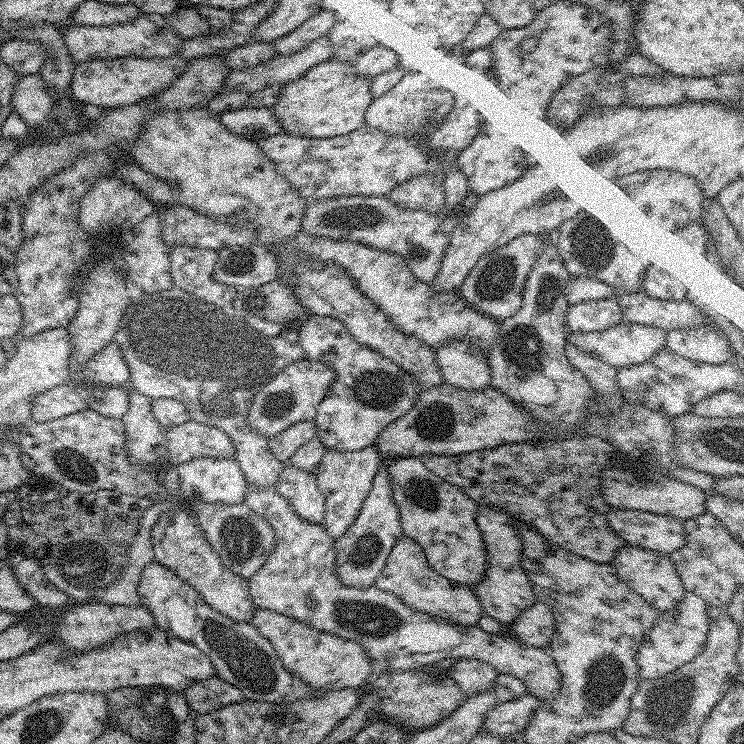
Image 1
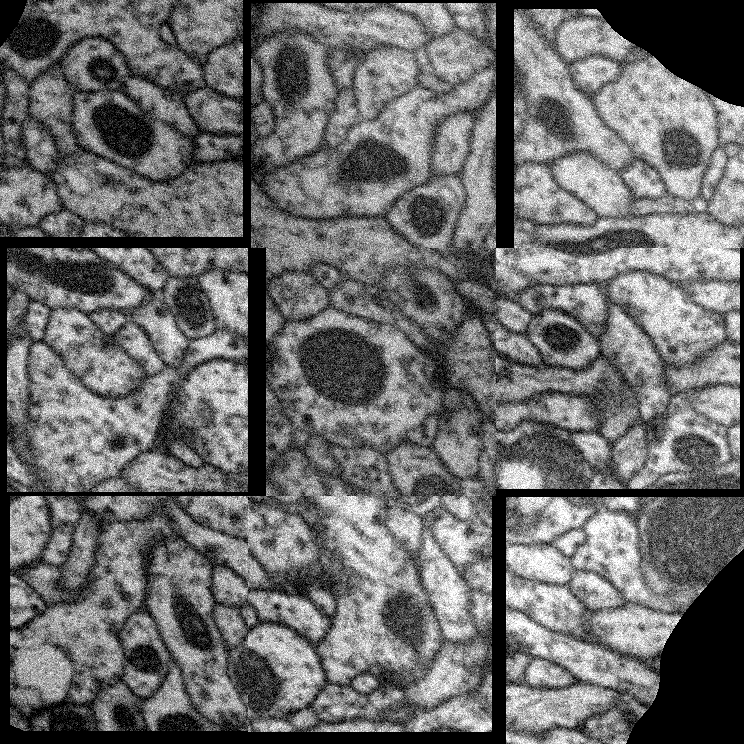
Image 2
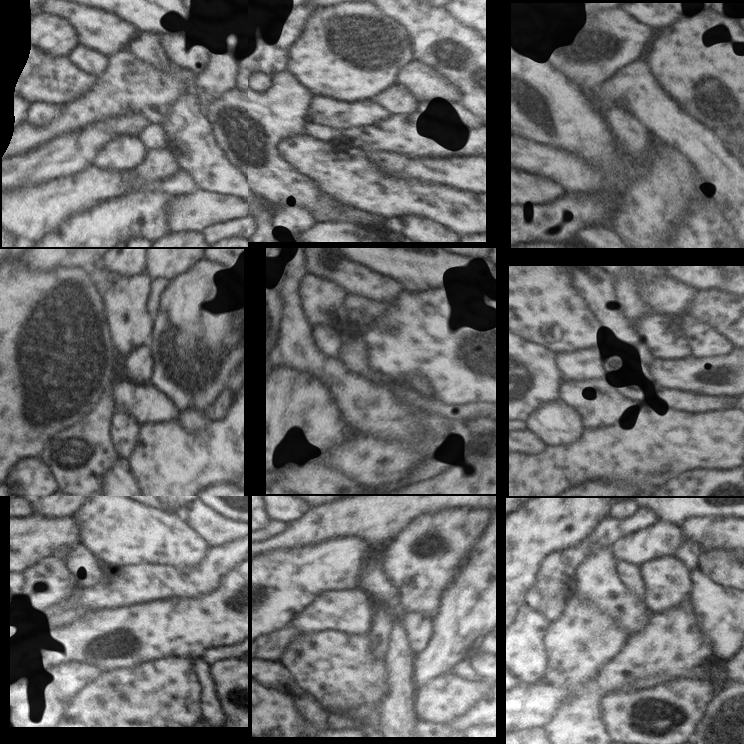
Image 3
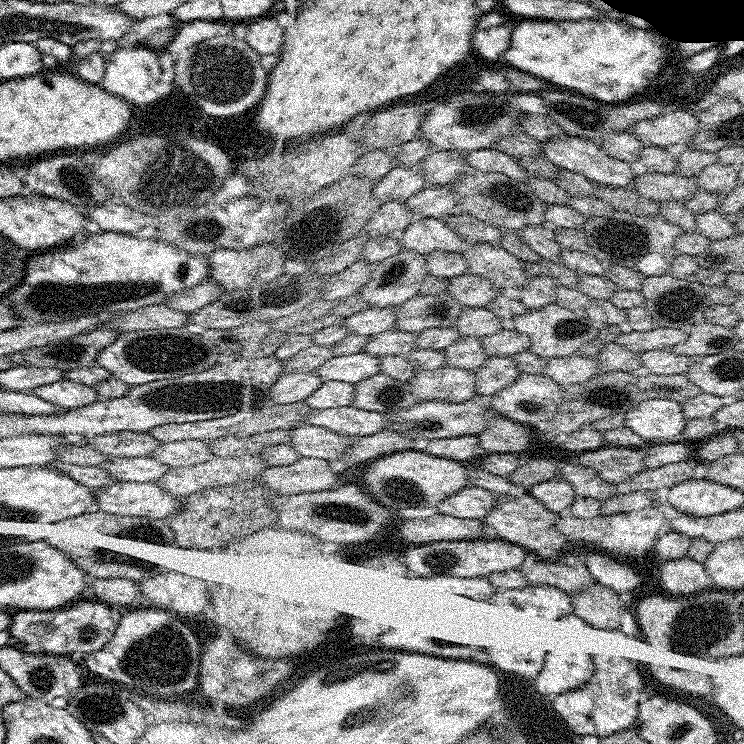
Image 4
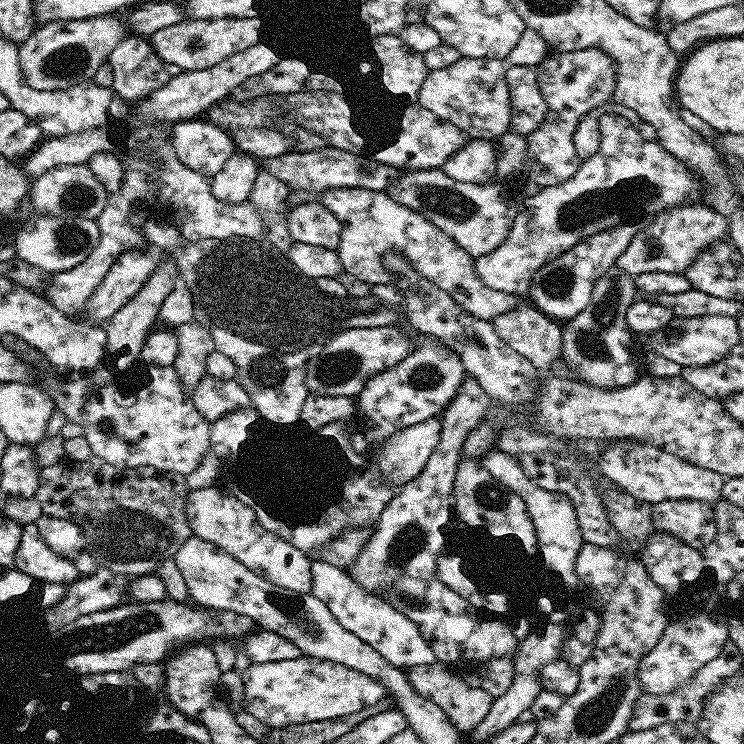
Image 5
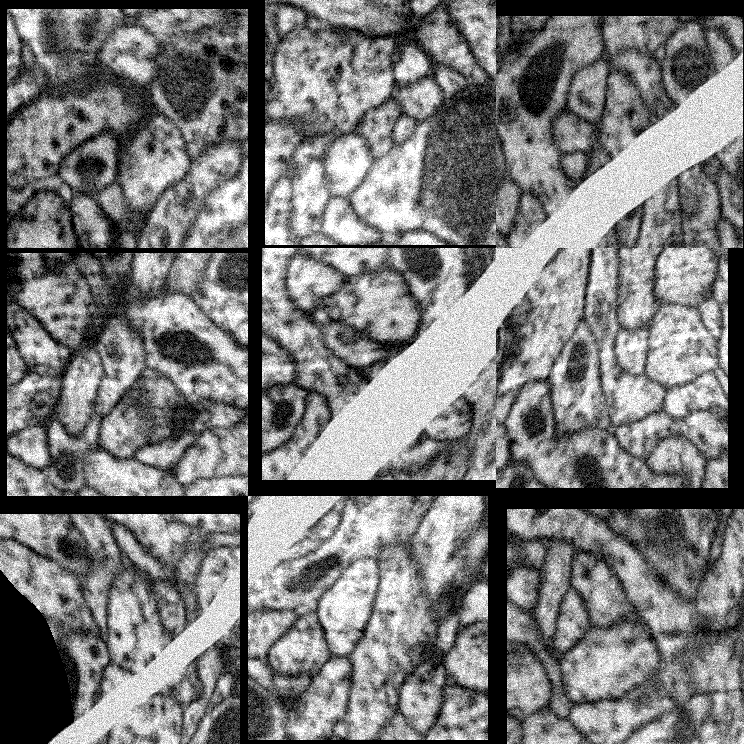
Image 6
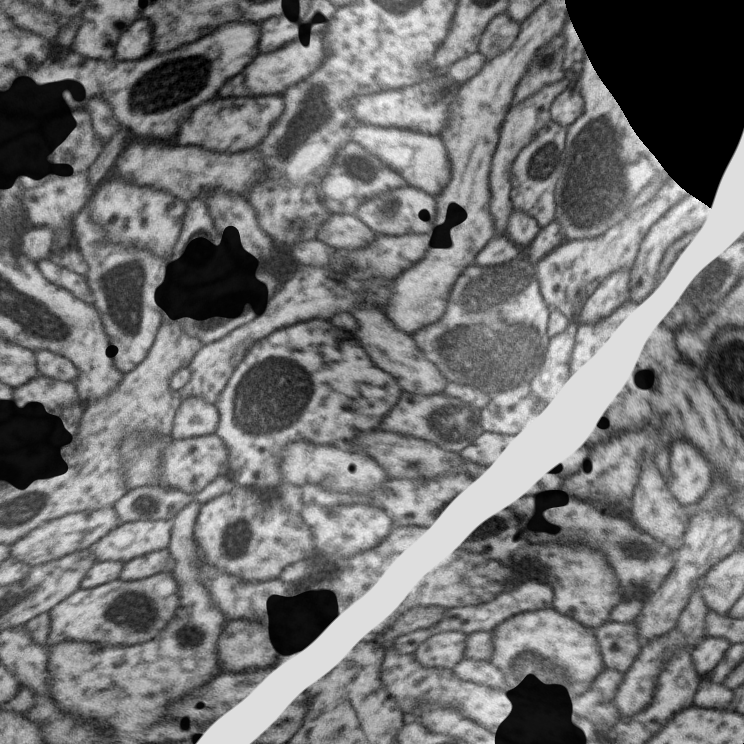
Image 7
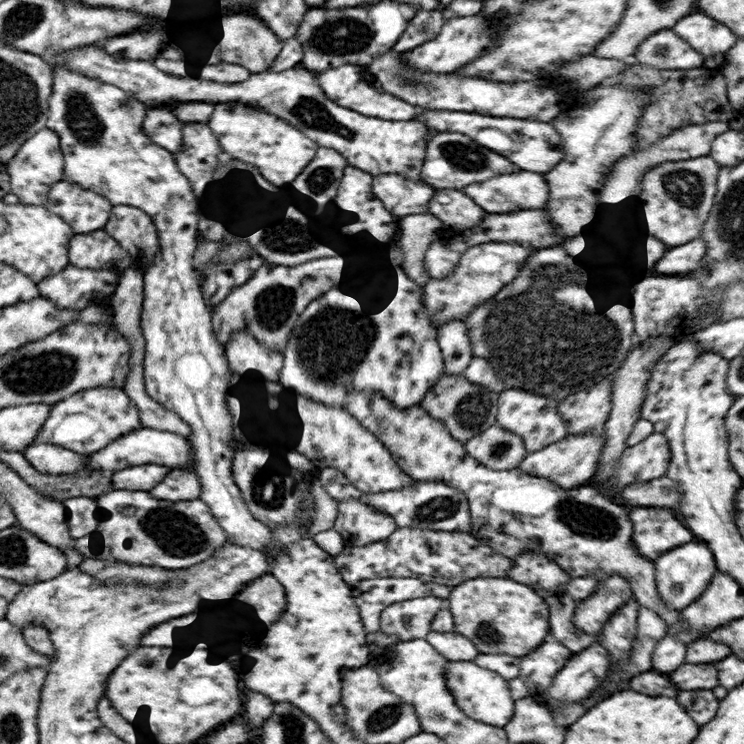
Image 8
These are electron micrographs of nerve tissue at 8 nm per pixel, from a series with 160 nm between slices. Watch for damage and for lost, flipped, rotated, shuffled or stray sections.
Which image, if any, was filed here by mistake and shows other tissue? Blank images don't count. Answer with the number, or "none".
4

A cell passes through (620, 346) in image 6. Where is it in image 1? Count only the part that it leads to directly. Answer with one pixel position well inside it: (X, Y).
(426, 191)

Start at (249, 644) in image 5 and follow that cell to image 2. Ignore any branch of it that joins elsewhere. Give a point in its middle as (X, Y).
(644, 181)

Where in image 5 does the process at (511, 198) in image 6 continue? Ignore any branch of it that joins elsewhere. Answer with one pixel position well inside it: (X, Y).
(320, 263)

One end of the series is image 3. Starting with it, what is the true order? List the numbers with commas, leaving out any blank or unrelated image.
3, 2, 7, 8, 1, 5, 6

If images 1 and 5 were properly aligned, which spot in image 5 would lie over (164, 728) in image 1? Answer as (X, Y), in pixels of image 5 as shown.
(205, 693)

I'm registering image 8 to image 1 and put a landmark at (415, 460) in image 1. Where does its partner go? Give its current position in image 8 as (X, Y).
(284, 262)

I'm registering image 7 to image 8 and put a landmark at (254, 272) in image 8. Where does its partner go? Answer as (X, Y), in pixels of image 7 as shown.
(186, 363)

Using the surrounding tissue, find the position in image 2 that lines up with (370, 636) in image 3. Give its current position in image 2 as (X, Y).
(527, 164)

